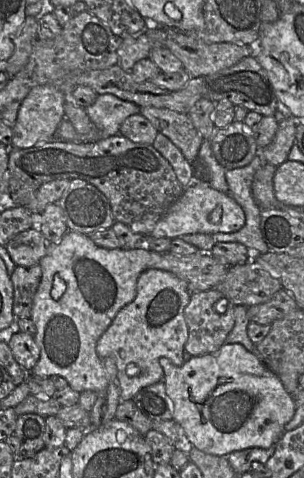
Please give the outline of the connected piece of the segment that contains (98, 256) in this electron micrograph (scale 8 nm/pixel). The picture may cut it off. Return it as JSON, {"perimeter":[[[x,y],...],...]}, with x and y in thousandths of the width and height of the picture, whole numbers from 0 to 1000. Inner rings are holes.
{"perimeter":[[[224,481],[194,508],[158,510],[151,531],[128,548],[138,582],[112,619],[99,663],[118,686],[109,705],[132,730],[132,749],[99,782],[155,791],[201,787],[257,822],[286,816],[326,822],[362,801],[385,799],[378,751],[332,749],[316,734],[319,715],[388,653],[441,628],[457,577],[477,565],[503,561],[530,544],[530,531],[480,517],[336,519],[289,492],[234,481]]]}

